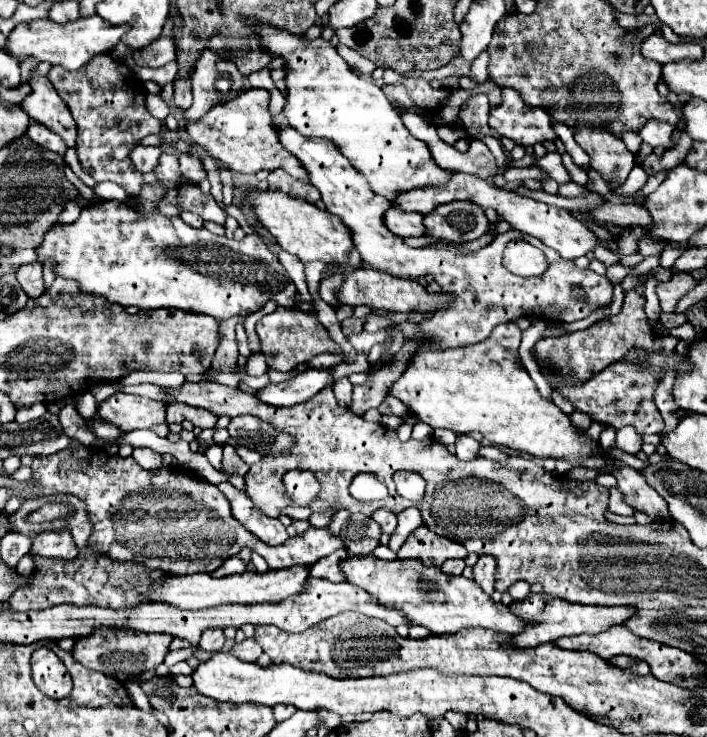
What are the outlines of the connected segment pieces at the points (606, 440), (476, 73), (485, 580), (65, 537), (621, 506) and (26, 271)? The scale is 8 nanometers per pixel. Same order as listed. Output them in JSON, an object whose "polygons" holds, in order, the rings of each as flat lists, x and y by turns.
{"polygons":[[[606,426,600,434,600,445,603,449,610,449,615,446,616,429,614,427]],[[483,51,483,53,473,61,473,67,471,67,471,80,478,84,487,81,487,65,489,65,489,53]],[[479,555,479,561,473,565,475,581,481,585,481,589,491,595,493,593,493,575,495,575,497,561,493,555]],[[57,529,57,531,43,531,33,537,33,553,43,557,63,557,63,559,75,559,77,547,71,539,69,529]],[[609,487,609,511,617,515,633,515,633,507,625,501,617,487]],[[37,261,31,265,23,265,23,269,17,271,17,281,23,287,23,291,33,299,43,295,45,291,43,279,41,279,41,265]]]}

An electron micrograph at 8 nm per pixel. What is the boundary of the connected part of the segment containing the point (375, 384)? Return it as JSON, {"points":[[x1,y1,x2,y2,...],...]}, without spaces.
{"points":[[395,365,395,369,379,369,373,373,369,383,355,385,351,411,363,415,367,409,379,407,381,401,385,399,387,385,391,385,391,381,395,381,395,377,399,377,399,365]]}

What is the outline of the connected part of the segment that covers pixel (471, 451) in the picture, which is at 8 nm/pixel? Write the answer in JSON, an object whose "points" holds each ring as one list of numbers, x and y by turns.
{"points":[[461,437,457,439,457,459,459,461,475,461,479,459,479,447,481,443,471,439,471,437]]}

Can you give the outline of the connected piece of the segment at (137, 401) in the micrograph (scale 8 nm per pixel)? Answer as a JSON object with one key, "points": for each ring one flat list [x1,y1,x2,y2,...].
{"points":[[115,393,97,407,97,415,105,423,111,423,125,433,135,429,149,429,159,437,167,437,169,433,169,425,165,421,165,403,147,397]]}

